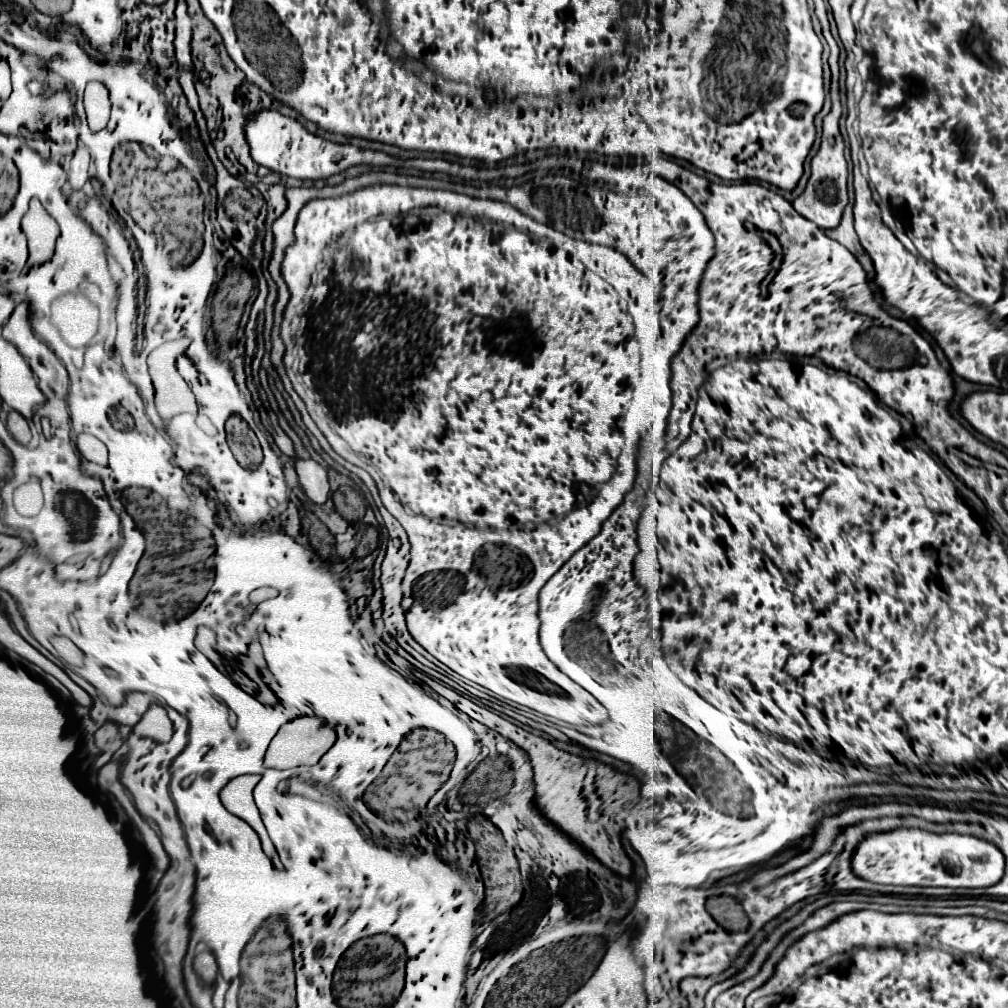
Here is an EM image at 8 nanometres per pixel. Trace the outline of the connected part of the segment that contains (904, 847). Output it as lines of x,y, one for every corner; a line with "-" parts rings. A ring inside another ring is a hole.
920,828
872,832
852,852
852,872
876,884
982,888
996,884
1004,874
1004,854
992,842
968,834
934,834

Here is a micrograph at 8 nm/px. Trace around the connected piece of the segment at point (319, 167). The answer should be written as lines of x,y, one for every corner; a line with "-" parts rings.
262,110
252,112
244,120
244,138
250,146
252,160
260,166
266,166
274,172
300,178
300,180
320,180
328,178
332,174
338,174
350,166
356,164
368,164
368,166
402,166
402,160
388,156
384,152
374,150
362,150
352,144
336,144
326,138
318,138
310,134
298,120
288,118
276,110

